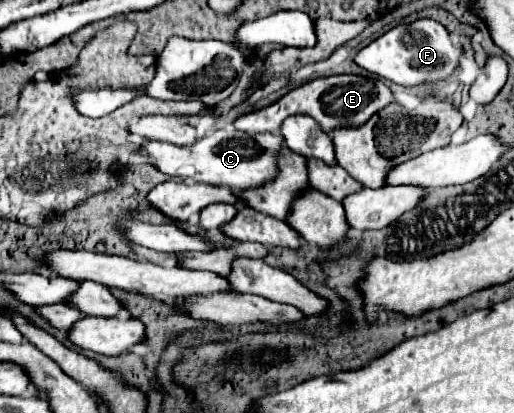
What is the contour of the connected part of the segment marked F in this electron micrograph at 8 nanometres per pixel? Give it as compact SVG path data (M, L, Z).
M418 19L414 23L398 25L398 27L390 29L388 33L384 33L382 37L378 37L370 45L366 45L354 57L354 61L360 67L364 67L388 81L394 81L404 87L414 87L414 85L422 85L422 83L436 83L436 81L448 79L458 69L462 55L464 55L464 49L456 47L452 43L450 33L446 31L446 27L442 23L438 23L434 19Z

